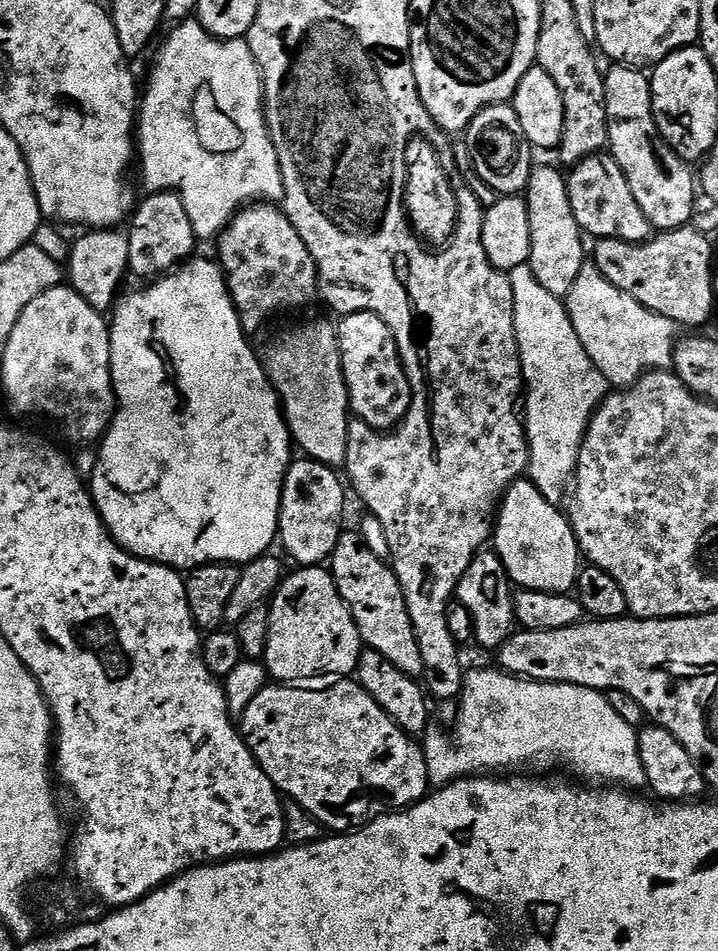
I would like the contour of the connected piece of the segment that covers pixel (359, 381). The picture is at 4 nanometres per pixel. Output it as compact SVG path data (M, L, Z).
M350 313L339 321L338 335L351 415L377 432L399 428L412 408L412 387L390 326L374 313Z

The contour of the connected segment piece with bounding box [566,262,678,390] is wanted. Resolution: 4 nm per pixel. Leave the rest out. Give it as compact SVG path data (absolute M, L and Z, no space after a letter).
M585 263L584 268L579 271L574 286L567 294L566 305L571 322L574 324L574 330L584 350L613 389L627 390L647 372L672 368L672 355L676 349L678 326L670 318L662 318L654 314L649 308L642 306L642 302L634 302L634 298L618 290L618 286L606 282L606 278L598 271L595 264Z

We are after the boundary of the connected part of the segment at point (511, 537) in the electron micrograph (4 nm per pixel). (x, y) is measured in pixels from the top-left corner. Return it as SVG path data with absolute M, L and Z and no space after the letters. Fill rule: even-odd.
M527 478L516 480L508 488L494 529L494 551L506 566L513 585L521 589L533 588L536 592L565 594L575 589L576 577L582 567L582 553L569 517L565 513L563 516L560 510Z

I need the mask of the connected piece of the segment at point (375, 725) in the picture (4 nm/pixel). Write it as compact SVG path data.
M340 678L333 684L333 688L285 686L280 682L265 686L258 698L246 706L238 727L252 757L277 789L299 804L317 824L343 834L364 828L379 816L411 808L429 795L430 785L423 747L403 732L355 679Z

